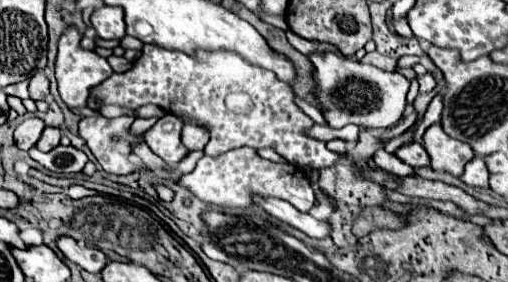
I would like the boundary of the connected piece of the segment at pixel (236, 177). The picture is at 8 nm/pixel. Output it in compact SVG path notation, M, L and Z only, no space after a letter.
M251 147L231 149L217 157L203 155L197 161L195 169L179 179L179 185L185 185L201 201L209 205L217 205L217 207L255 207L251 201L251 193L257 193L261 197L283 199L299 211L307 211L315 205L313 187L307 183L301 169L289 163L273 163L273 161L261 159Z

